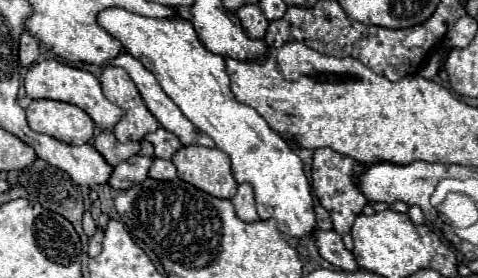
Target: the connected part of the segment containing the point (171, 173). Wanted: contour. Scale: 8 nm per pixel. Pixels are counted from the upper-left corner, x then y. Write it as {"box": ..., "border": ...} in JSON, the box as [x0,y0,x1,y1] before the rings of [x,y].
{"box":[148,159,178,181],"border":[[[156,159],[150,167],[150,173],[148,173],[152,179],[164,179],[164,181],[172,181],[178,177],[178,171],[174,167],[172,161],[168,159]]]}

